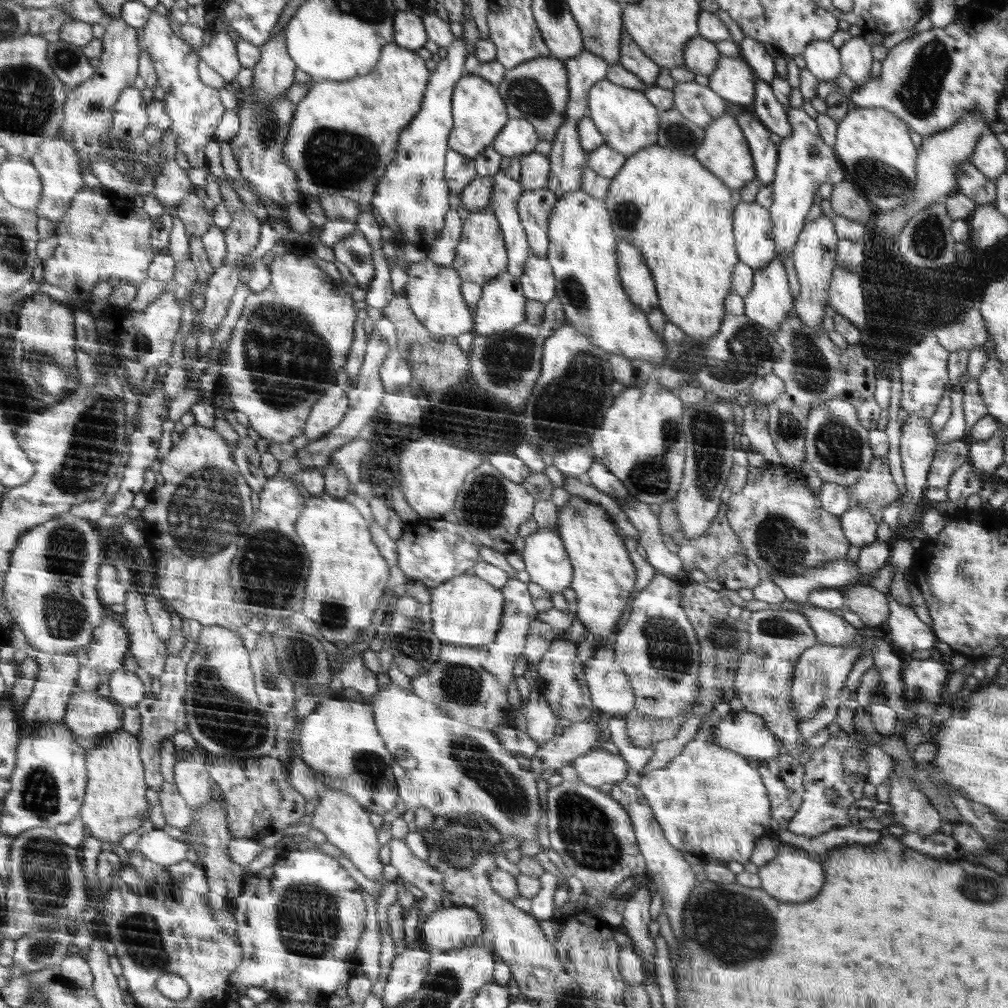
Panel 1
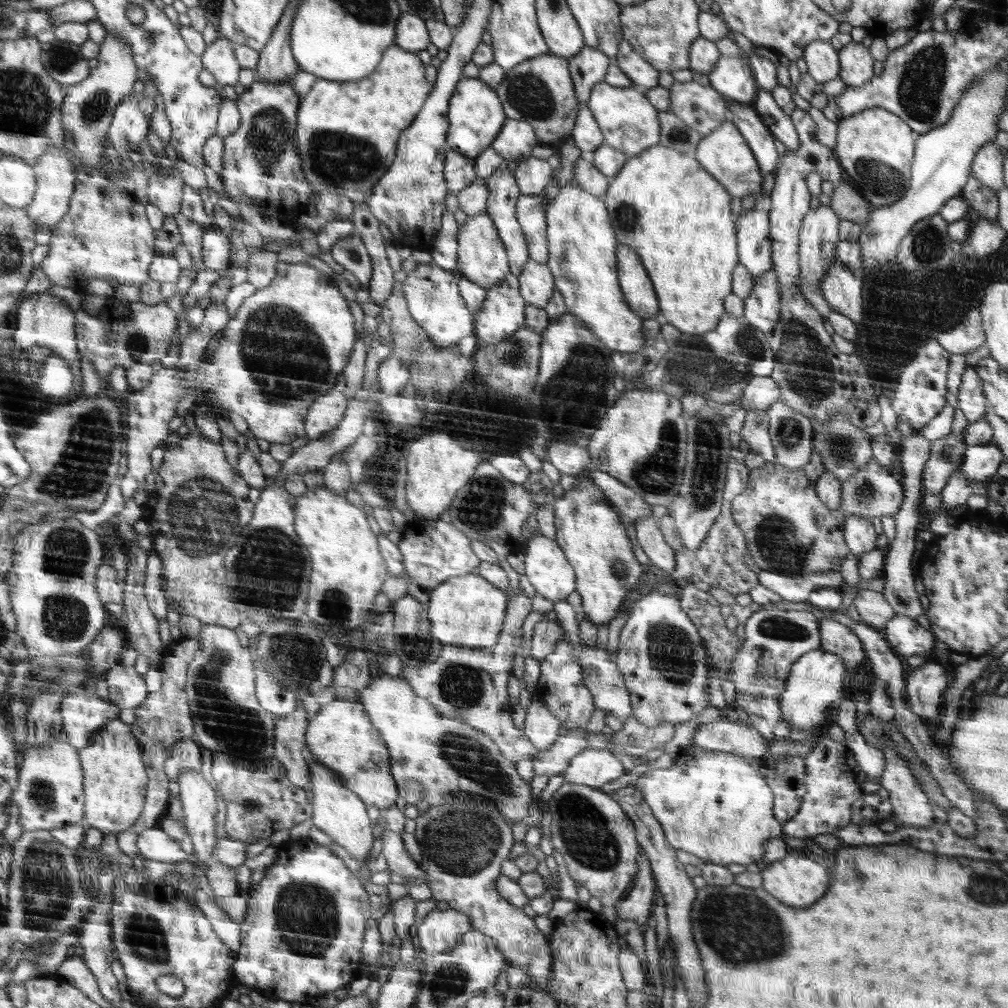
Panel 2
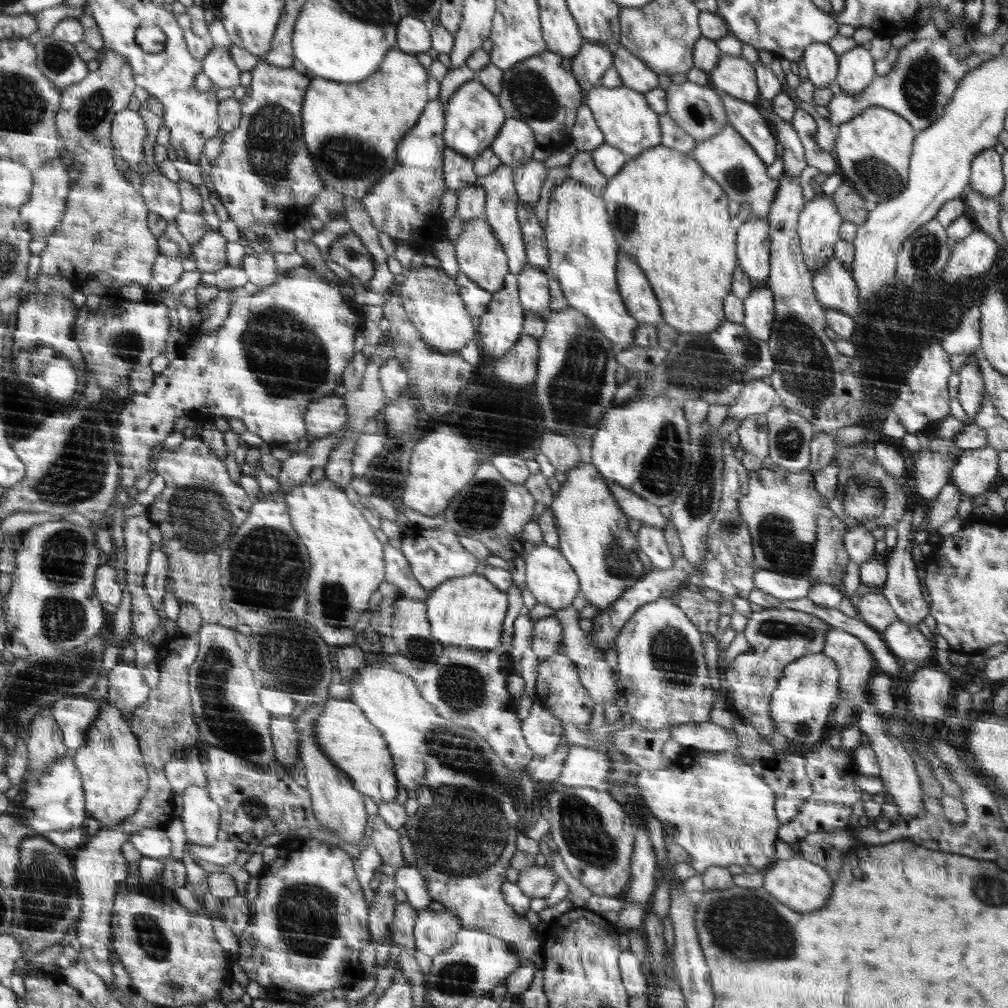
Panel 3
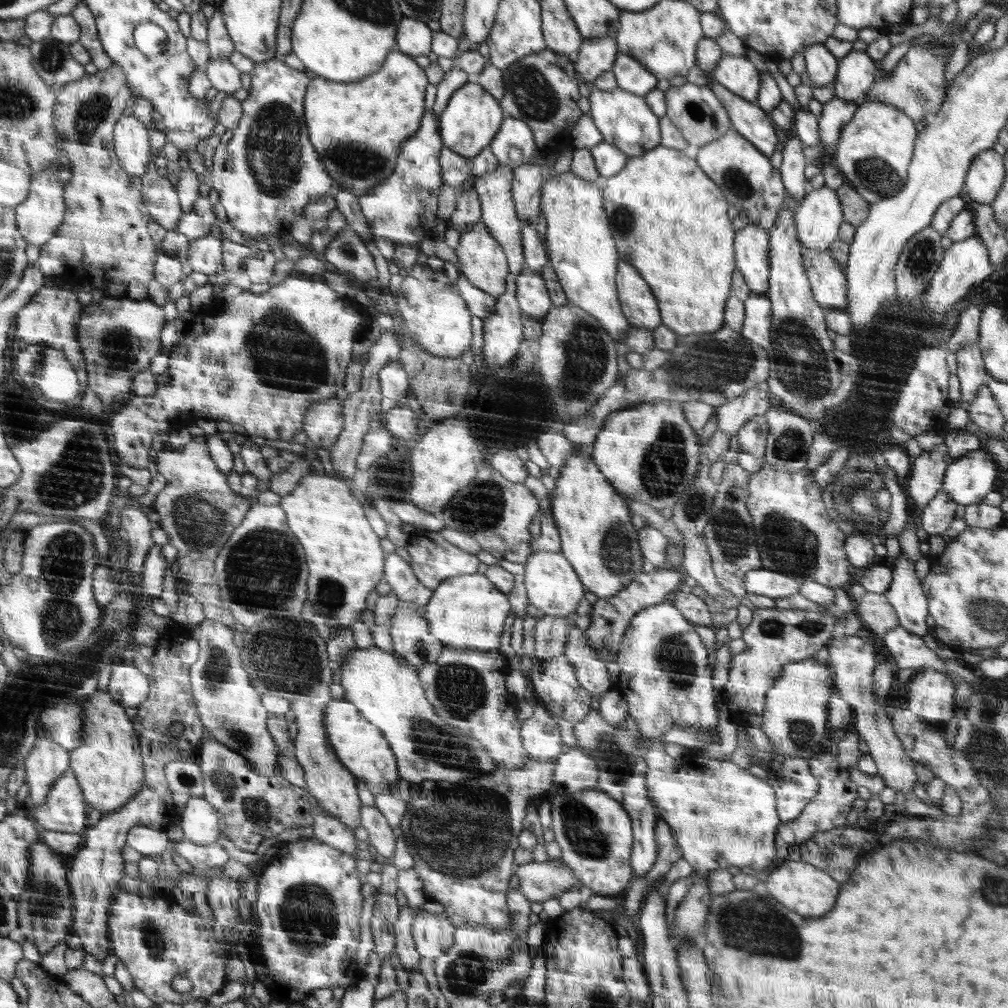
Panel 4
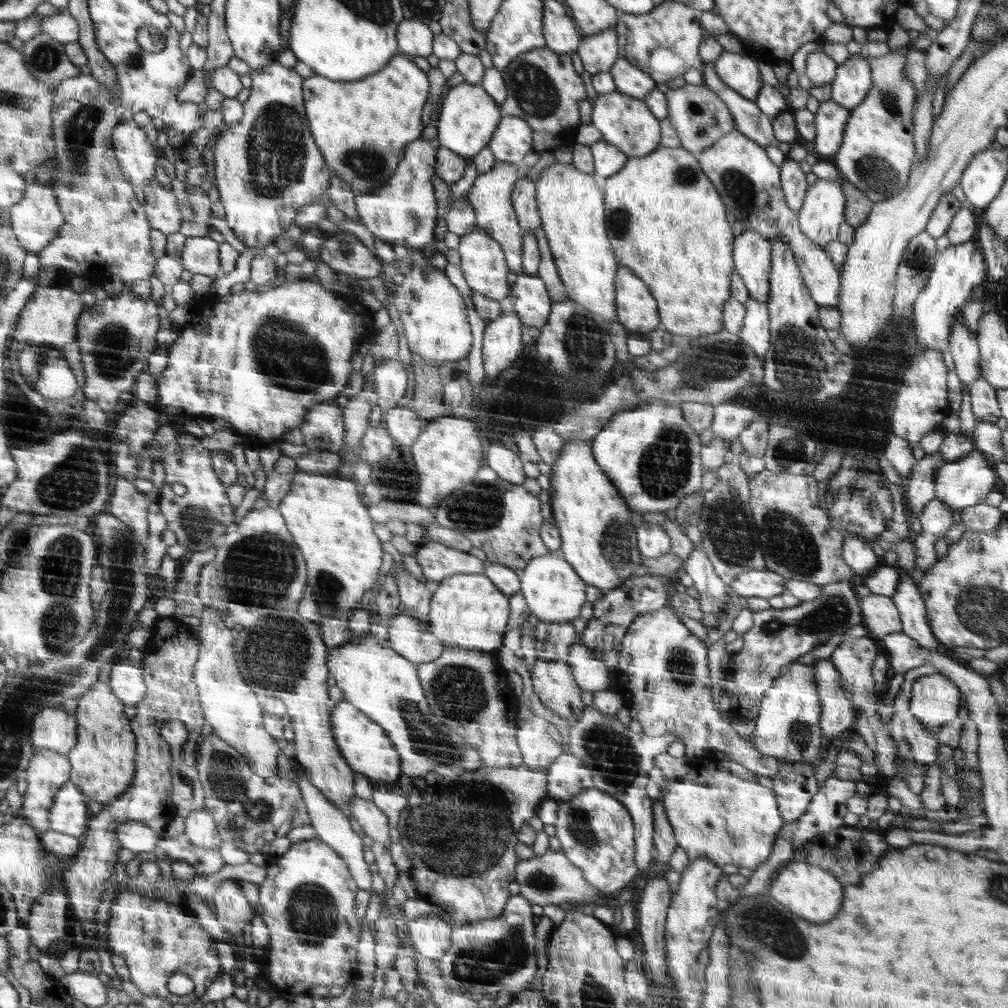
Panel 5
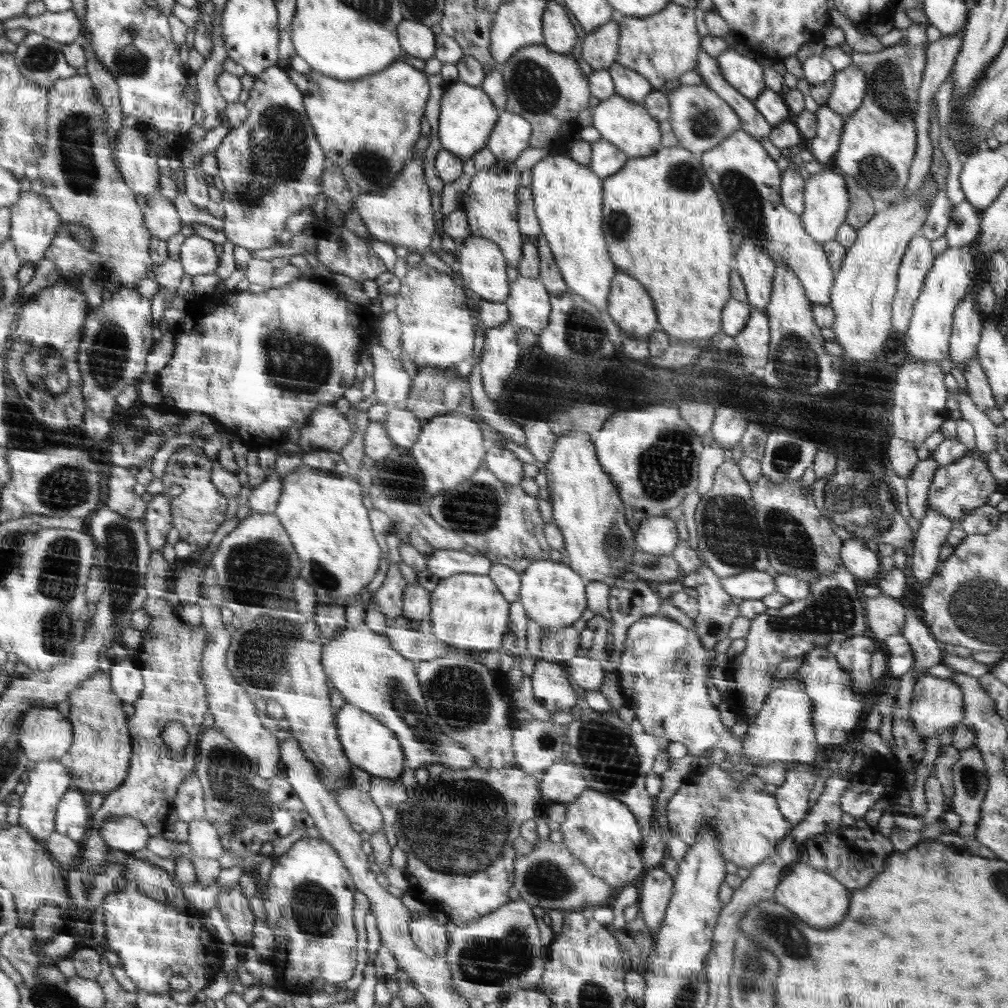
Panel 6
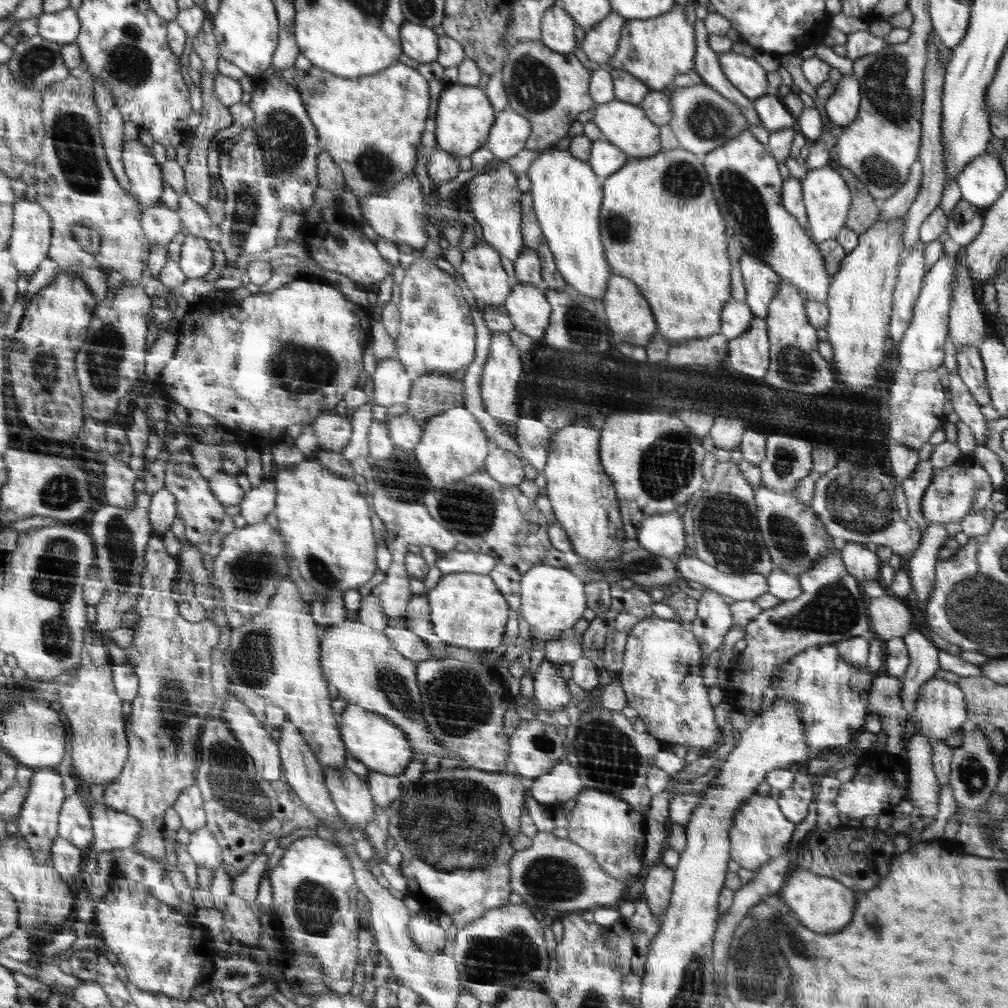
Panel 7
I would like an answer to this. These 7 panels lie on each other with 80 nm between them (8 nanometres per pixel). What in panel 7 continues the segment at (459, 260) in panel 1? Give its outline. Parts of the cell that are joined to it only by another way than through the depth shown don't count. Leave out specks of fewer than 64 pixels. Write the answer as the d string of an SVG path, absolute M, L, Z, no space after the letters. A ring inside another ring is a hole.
M478 240L474 247L464 251L458 271L478 302L486 306L505 304L513 283L506 276L501 254L491 244Z

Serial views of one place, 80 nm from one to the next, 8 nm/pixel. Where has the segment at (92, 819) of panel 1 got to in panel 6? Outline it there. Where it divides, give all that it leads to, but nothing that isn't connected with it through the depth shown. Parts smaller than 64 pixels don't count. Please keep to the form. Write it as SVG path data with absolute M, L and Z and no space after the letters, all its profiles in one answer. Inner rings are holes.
M98 670L88 680L83 680L67 698L70 702L70 720L74 725L74 746L70 747L68 762L73 772L73 787L87 794L100 793L102 797L125 783L131 763L130 754L133 754L133 742L130 742L131 732L126 726L126 714L122 712L122 699L114 694L111 677L108 673Z

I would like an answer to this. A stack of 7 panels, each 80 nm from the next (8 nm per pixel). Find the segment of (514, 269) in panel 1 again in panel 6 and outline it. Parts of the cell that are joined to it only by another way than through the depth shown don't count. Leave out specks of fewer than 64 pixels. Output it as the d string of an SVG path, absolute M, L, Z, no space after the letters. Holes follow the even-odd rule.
M497 160L490 169L477 171L458 205L465 210L467 219L470 220L469 227L473 228L472 234L494 241L501 247L505 260L516 269L521 263L525 243L518 217L520 186L521 173L517 169L517 165L513 161Z

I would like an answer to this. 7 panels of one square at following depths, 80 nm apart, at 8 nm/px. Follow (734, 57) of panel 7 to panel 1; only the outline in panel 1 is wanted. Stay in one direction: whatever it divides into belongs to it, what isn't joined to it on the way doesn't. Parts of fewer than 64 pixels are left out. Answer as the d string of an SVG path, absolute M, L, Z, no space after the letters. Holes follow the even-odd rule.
M722 56L716 70L709 75L708 86L722 98L748 105L754 98L752 68L741 56Z

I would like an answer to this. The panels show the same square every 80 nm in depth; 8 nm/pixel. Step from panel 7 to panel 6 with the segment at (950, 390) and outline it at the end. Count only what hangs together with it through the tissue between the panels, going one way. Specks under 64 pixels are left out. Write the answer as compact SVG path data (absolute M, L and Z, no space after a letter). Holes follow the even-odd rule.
M956 389L961 418L966 419L974 428L976 449L982 454L996 451L996 425L988 419L988 415L982 412L964 389Z

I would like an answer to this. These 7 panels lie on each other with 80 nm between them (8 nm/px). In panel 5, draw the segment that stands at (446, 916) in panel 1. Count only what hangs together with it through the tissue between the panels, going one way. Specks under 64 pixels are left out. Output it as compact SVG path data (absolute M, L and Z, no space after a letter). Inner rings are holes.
M436 914L416 917L407 926L413 948L428 961L440 958L453 944L453 926Z

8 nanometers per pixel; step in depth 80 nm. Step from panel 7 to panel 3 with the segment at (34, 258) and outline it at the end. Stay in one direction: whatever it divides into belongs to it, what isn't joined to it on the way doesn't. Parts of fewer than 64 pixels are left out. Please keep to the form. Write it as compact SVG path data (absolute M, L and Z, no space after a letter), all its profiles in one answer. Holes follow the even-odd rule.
M62 157L46 162L44 166L32 171L33 173L33 192L30 200L21 208L22 220L28 227L30 234L34 237L44 237L47 239L57 231L61 220L68 210L68 196L72 187L72 180L66 171L66 164Z

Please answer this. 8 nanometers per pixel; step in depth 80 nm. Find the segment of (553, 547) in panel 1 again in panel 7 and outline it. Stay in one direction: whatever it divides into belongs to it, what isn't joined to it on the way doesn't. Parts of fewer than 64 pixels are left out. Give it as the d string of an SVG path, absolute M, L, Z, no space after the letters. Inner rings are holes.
M535 564L521 575L521 605L518 613L530 624L530 632L533 638L547 641L548 639L558 638L562 631L572 629L572 626L580 620L584 610L586 610L586 596L584 596L584 583L574 574L568 572L566 566L555 567L549 564Z

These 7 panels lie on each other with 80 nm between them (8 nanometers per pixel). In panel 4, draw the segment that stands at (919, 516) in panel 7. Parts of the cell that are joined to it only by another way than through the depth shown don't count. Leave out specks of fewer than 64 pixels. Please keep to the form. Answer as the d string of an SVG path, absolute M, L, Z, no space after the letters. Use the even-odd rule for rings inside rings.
M944 443L934 446L934 450L923 451L913 459L913 470L906 490L917 508L922 510L941 490L946 469L952 462Z

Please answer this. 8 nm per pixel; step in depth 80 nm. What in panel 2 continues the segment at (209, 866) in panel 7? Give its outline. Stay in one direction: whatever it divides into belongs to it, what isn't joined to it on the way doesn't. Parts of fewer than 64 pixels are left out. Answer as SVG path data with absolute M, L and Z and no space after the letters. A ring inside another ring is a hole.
M188 769L177 778L180 789L184 826L192 839L194 855L198 858L197 866L204 869L217 842L216 815L218 805L215 790L204 779L200 771Z

